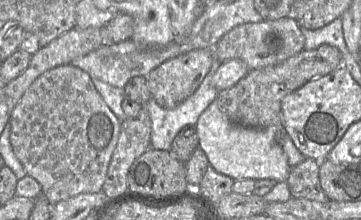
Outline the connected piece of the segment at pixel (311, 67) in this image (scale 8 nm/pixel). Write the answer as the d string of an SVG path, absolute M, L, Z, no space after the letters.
M322 45L313 50L303 49L277 65L249 70L235 85L219 91L216 102L232 123L244 127L273 129L277 132L277 139L280 143L284 133L280 109L283 98L305 83L341 67L342 60L341 52L330 45Z

